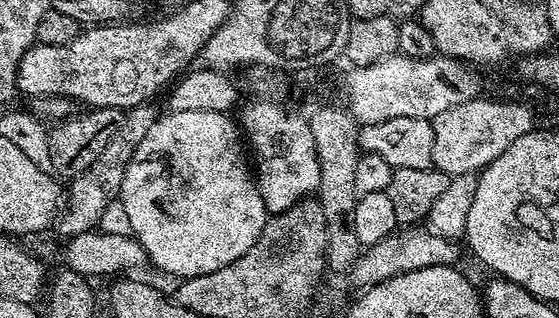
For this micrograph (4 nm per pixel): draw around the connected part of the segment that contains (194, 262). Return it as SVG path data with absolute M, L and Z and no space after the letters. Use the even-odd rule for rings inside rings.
M209 110L168 111L141 138L125 170L118 199L127 211L131 235L144 248L148 261L171 276L213 274L213 270L237 262L259 241L268 222L269 213L255 184L240 125L231 118L228 113Z

